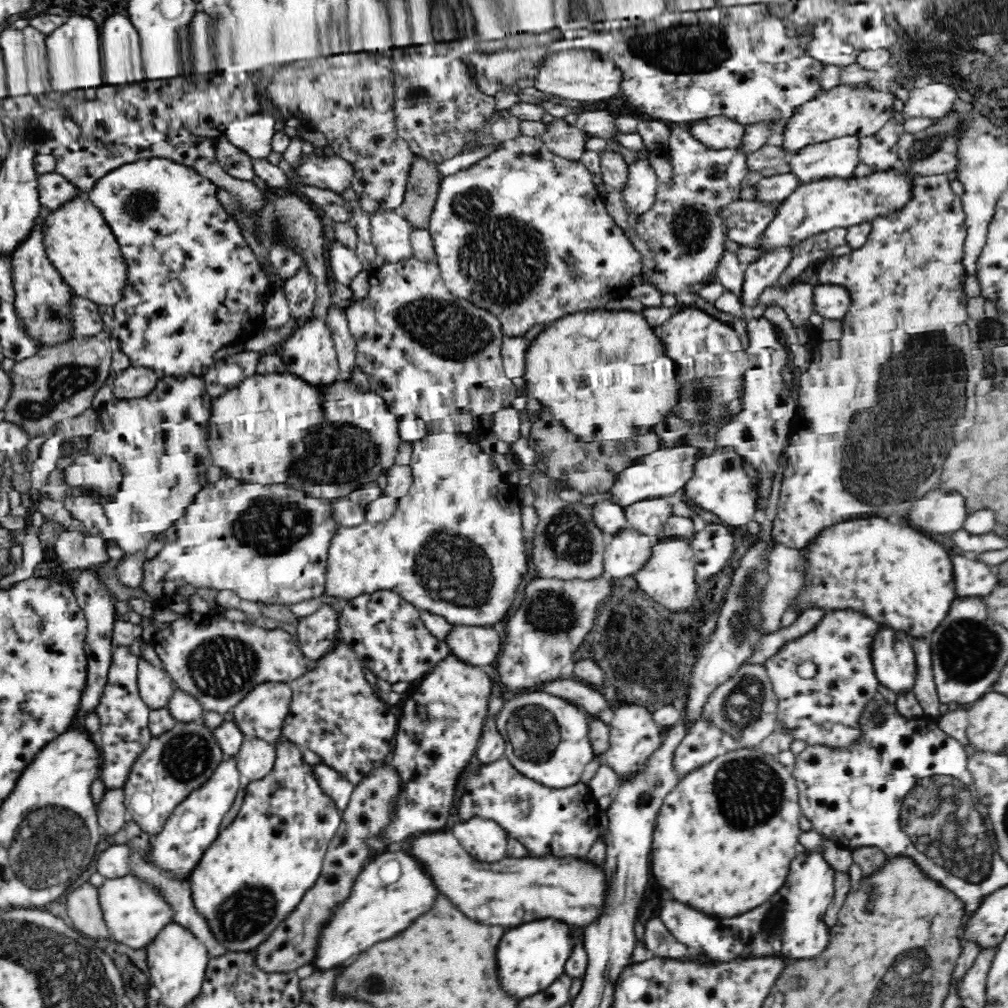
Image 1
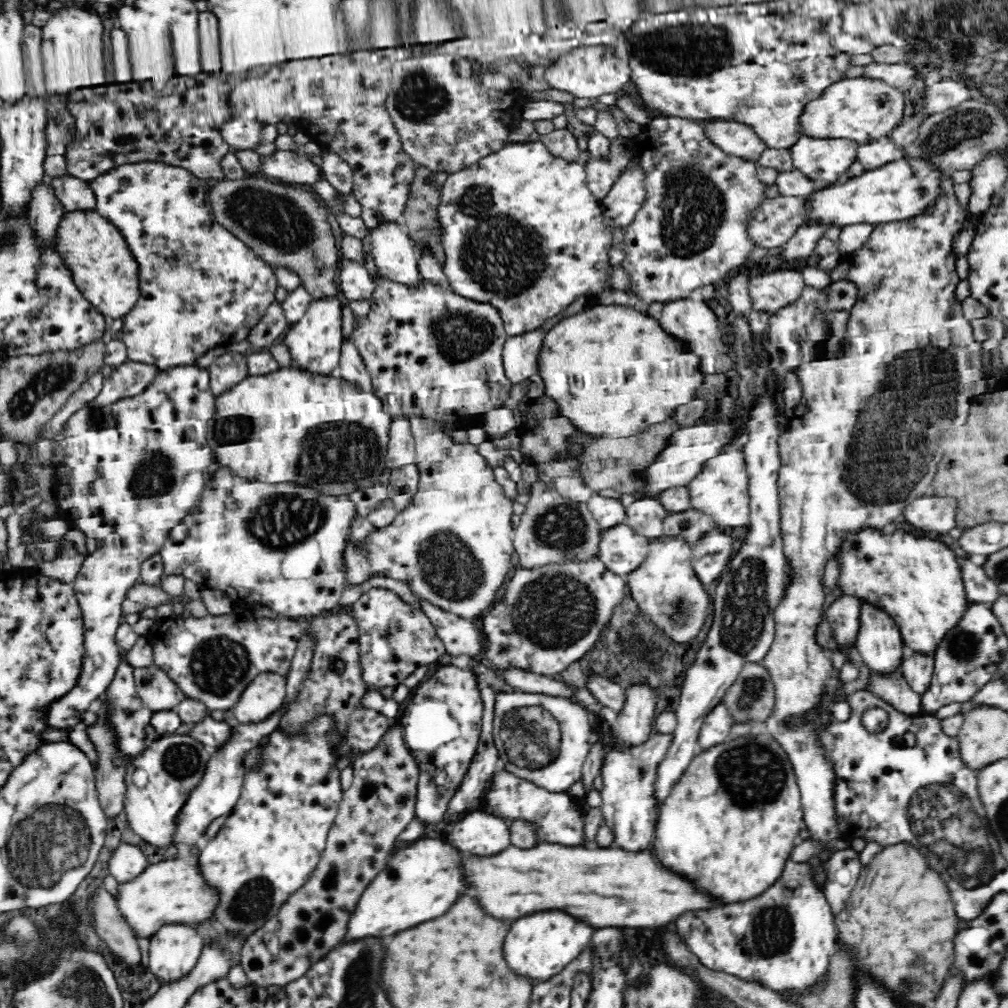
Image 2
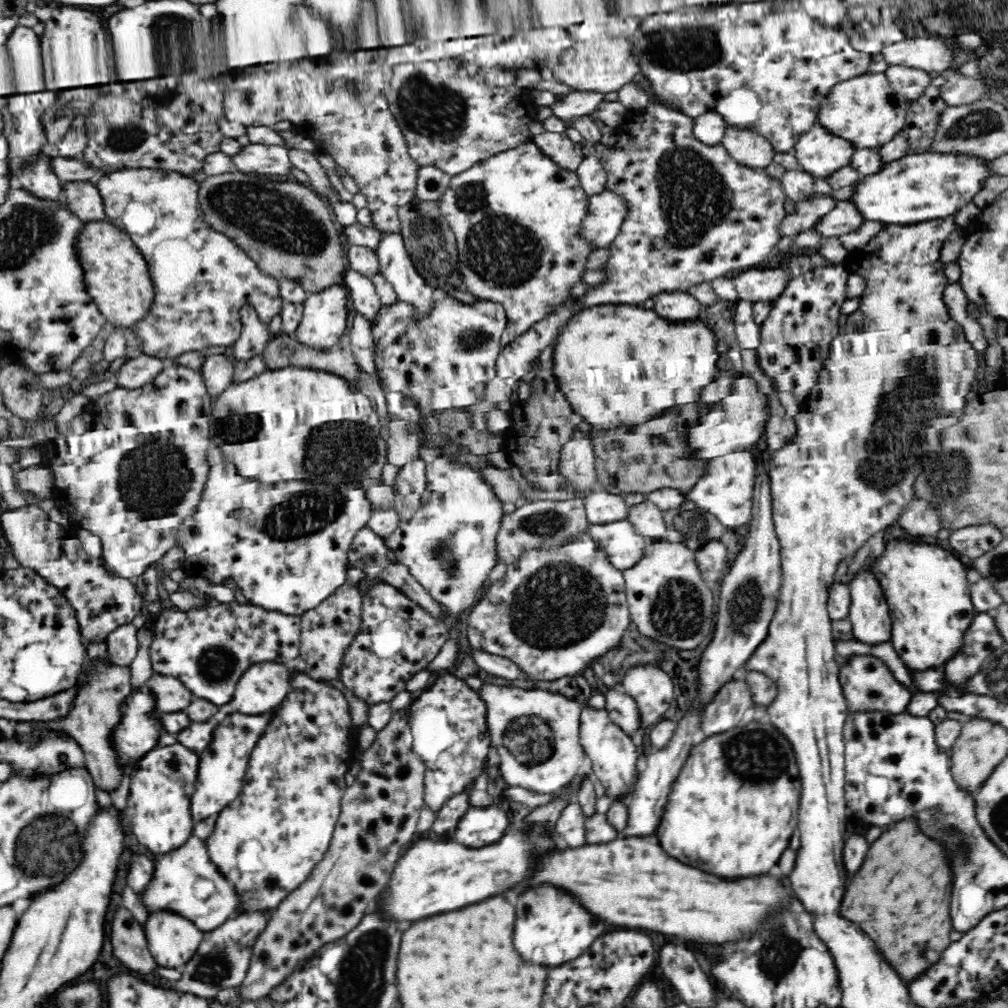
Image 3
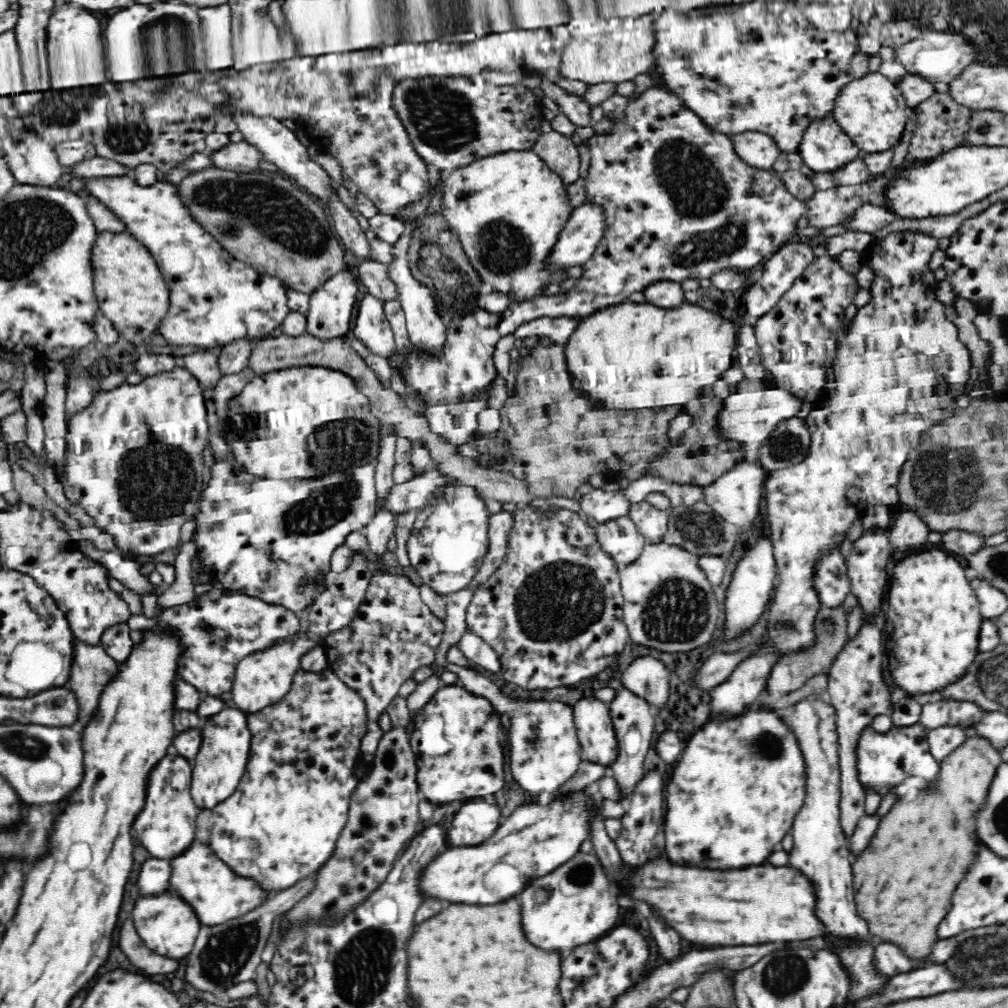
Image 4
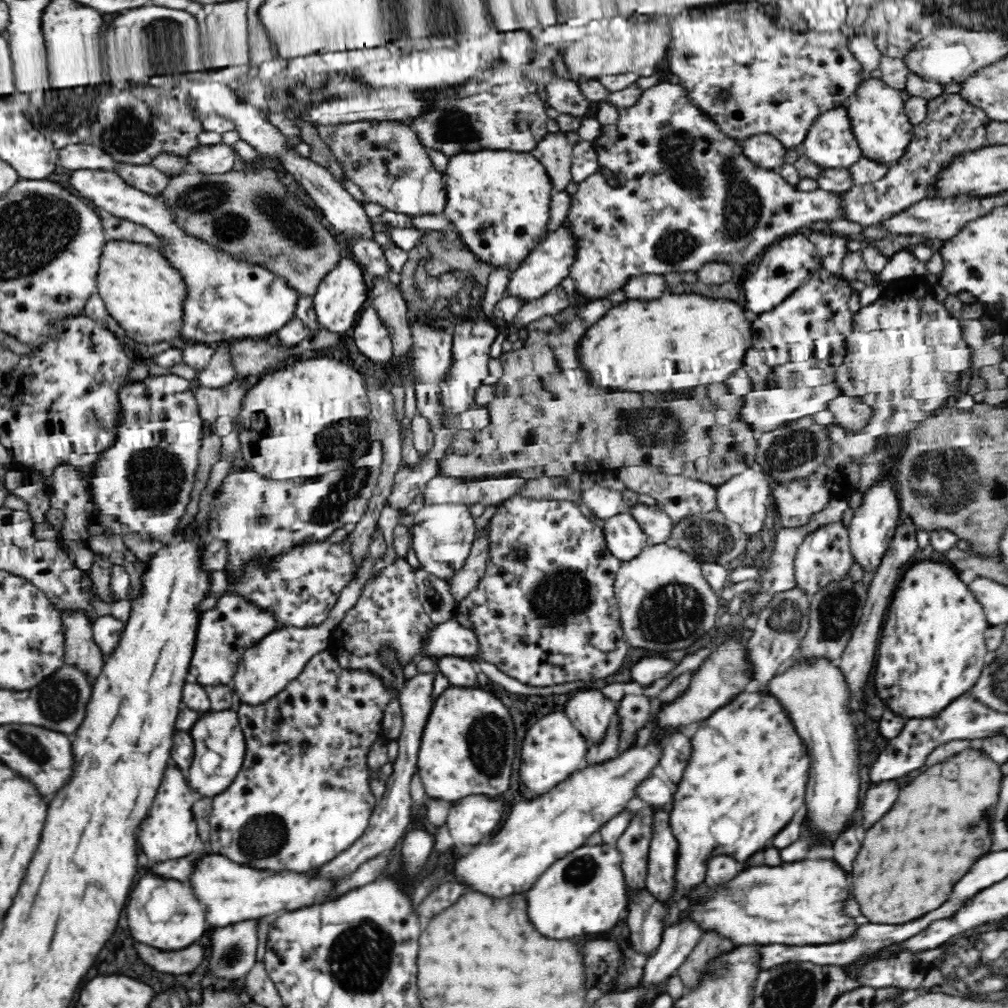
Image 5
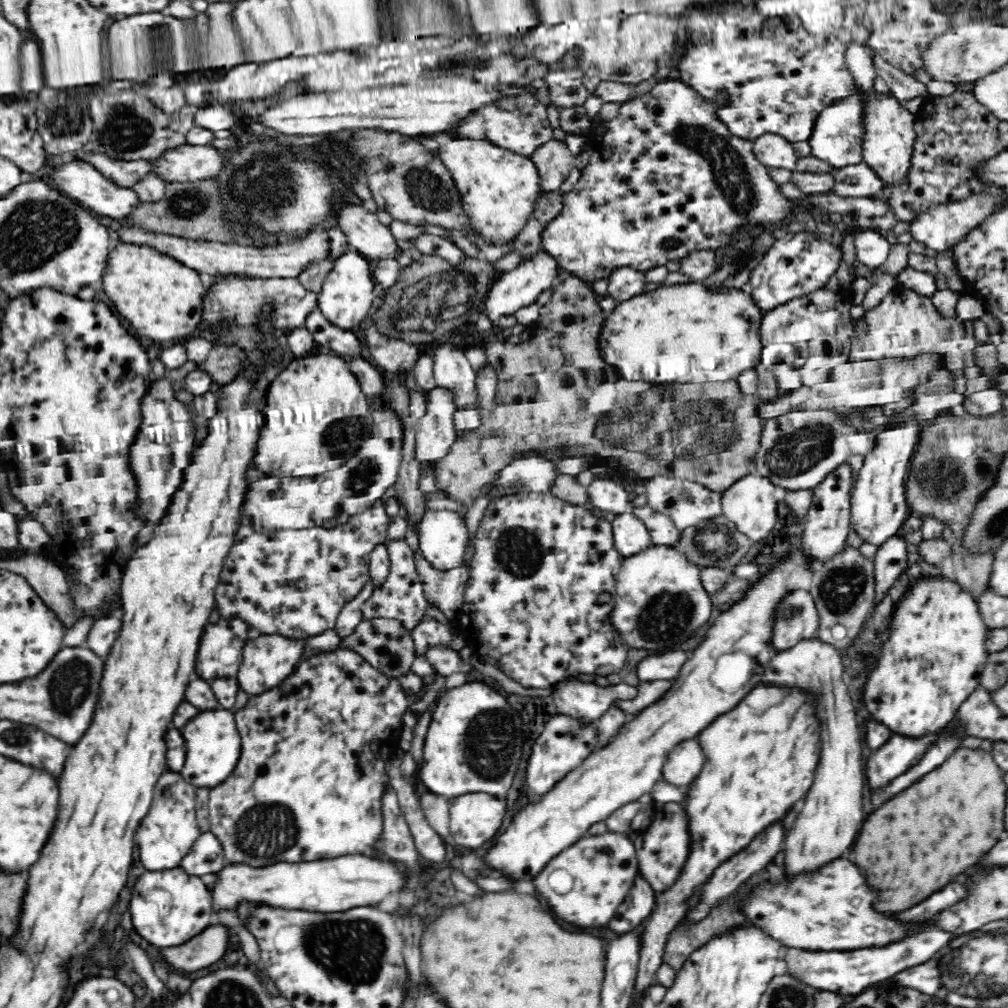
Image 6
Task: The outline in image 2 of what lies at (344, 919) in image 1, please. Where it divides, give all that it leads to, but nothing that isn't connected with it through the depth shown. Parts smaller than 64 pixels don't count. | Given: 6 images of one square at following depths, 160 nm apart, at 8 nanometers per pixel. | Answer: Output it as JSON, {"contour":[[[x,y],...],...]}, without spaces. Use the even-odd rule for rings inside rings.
{"contour":[[[418,840],[392,853],[378,874],[363,888],[353,911],[347,918],[347,929],[340,943],[352,944],[366,938],[386,938],[408,930],[420,922],[442,916],[458,896],[462,896],[462,880],[454,868],[454,848],[440,840]]]}

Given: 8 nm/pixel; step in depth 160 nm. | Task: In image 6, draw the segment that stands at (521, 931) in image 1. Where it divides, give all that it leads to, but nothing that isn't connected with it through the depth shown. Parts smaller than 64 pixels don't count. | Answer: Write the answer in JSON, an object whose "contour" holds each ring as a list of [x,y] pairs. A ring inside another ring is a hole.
{"contour":[[[608,831],[600,835],[586,834],[546,864],[534,878],[534,888],[540,896],[548,898],[544,900],[546,908],[550,908],[556,920],[578,928],[602,928],[610,924],[610,918],[614,918],[620,902],[628,894],[634,872],[638,872],[636,868],[639,862],[631,835]]]}

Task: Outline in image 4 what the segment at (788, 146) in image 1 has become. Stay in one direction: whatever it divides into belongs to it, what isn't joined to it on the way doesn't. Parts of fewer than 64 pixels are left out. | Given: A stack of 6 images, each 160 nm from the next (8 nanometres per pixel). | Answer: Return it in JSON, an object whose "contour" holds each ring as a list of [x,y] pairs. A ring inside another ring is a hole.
{"contour":[[[878,70],[842,85],[834,99],[831,118],[861,151],[882,152],[898,144],[906,122],[912,120],[912,107],[905,103],[898,87]]]}

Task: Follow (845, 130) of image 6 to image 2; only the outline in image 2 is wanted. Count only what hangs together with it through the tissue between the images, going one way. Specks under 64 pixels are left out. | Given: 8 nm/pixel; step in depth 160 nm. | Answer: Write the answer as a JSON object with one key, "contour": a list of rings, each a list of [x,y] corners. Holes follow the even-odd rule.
{"contour":[[[802,136],[790,147],[793,165],[811,182],[830,185],[857,161],[860,144],[850,139]]]}

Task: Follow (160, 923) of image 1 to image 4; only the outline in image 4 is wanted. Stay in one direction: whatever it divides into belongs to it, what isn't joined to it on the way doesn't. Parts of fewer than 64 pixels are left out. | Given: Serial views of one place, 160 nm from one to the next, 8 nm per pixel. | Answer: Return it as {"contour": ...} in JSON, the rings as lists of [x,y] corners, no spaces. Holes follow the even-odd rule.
{"contour":[[[194,840],[184,854],[172,858],[170,868],[172,870],[170,870],[170,882],[167,884],[168,894],[186,902],[194,910],[202,926],[216,926],[242,916],[267,899],[258,894],[272,895],[258,890],[257,884],[252,884],[250,879],[234,874],[229,866],[226,868],[226,864],[222,864],[222,860],[214,856],[208,844],[202,844],[200,840]]]}

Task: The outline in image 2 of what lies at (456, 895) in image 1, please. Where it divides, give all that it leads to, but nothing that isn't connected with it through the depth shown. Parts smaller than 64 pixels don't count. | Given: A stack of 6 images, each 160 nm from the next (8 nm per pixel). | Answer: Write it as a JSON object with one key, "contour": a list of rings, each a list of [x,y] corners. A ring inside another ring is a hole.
{"contour":[[[542,843],[532,850],[518,850],[514,846],[506,848],[498,856],[474,856],[462,854],[460,856],[462,876],[466,882],[466,890],[472,898],[476,898],[478,906],[496,920],[518,920],[522,916],[544,912],[544,910],[560,910],[572,918],[580,920],[594,929],[620,926],[664,926],[674,920],[678,914],[690,908],[712,908],[716,904],[706,904],[702,896],[694,896],[682,880],[674,880],[670,872],[662,872],[658,868],[656,858],[646,852],[624,852],[617,846],[598,847],[595,845],[562,847],[560,844]]]}

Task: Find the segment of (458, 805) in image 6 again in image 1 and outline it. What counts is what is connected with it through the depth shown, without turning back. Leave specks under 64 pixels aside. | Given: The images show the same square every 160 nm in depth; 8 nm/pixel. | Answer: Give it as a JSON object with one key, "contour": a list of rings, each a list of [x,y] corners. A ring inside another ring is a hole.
{"contour":[[[468,820],[466,824],[454,825],[454,836],[478,862],[500,862],[506,858],[507,832],[492,820]]]}

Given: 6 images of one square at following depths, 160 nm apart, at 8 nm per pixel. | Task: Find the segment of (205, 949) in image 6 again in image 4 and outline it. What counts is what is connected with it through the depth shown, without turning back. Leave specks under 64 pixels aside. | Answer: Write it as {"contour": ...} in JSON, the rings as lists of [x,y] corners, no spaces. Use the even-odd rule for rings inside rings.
{"contour":[[[130,916],[128,920],[122,922],[120,932],[118,932],[118,946],[122,950],[122,954],[126,954],[126,958],[140,970],[148,972],[148,974],[168,974],[178,970],[176,964],[180,966],[180,962],[175,960],[166,960],[158,954],[154,954],[150,948],[146,948],[146,944],[142,942],[142,938],[136,932],[134,926],[134,918]]]}

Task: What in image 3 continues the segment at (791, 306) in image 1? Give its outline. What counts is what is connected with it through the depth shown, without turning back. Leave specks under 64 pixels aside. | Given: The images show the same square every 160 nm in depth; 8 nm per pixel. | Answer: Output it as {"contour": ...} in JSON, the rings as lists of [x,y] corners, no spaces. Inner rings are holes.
{"contour":[[[782,268],[747,271],[732,277],[739,299],[753,303],[767,302],[772,305],[788,288],[792,276]]]}

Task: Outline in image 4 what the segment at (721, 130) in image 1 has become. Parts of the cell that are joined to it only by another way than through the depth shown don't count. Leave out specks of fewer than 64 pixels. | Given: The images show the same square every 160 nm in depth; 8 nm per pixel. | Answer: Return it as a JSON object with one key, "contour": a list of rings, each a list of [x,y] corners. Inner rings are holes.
{"contour":[[[746,131],[727,138],[735,153],[754,168],[771,171],[781,152],[775,140],[763,132]]]}

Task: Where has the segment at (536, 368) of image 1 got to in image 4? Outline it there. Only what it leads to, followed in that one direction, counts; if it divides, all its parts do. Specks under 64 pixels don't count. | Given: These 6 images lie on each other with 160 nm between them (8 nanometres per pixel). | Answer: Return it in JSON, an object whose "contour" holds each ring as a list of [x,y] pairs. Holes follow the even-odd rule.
{"contour":[[[648,302],[620,303],[581,317],[563,345],[563,356],[572,388],[586,398],[594,410],[634,411],[683,405],[701,396],[705,386],[712,386],[736,364],[737,327],[731,319],[721,318],[693,304],[662,310]]]}

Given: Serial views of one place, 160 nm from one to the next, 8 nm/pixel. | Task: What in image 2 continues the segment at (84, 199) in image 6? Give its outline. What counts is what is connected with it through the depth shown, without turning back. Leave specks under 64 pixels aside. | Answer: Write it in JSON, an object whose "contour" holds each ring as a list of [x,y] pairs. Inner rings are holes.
{"contour":[[[144,160],[144,162],[138,162],[138,164],[123,164],[113,168],[88,183],[90,191],[96,197],[95,211],[106,218],[124,236],[127,247],[132,252],[136,265],[138,265],[139,297],[135,300],[133,307],[130,307],[123,316],[124,328],[118,336],[122,343],[126,345],[127,356],[130,361],[149,364],[154,366],[157,371],[166,372],[166,370],[178,366],[195,365],[196,360],[202,358],[212,348],[228,346],[244,339],[248,340],[251,331],[259,324],[258,322],[264,316],[266,309],[275,299],[274,294],[278,287],[277,278],[274,275],[273,267],[268,262],[259,258],[246,243],[240,241],[232,232],[229,232],[215,220],[209,205],[212,187],[208,185],[206,179],[198,178],[194,173],[178,165],[166,164],[162,161],[148,162],[148,160]]]}

